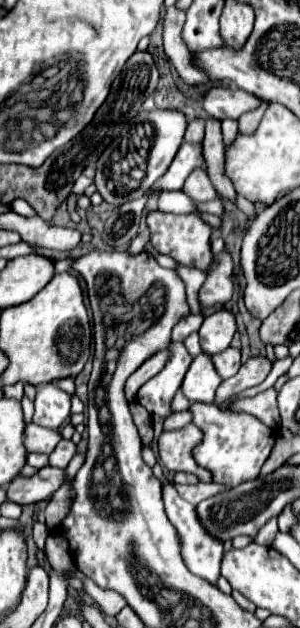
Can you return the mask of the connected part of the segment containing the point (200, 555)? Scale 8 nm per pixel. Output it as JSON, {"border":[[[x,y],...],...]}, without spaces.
{"border":[[[165,483],[163,485],[163,501],[165,501],[165,511],[167,517],[171,519],[171,523],[177,527],[179,535],[181,535],[181,547],[183,547],[183,559],[185,565],[189,567],[189,571],[205,581],[209,581],[211,585],[217,583],[219,579],[219,565],[221,565],[221,557],[223,557],[223,543],[219,543],[217,539],[211,539],[211,535],[207,535],[207,531],[203,531],[197,515],[195,515],[195,507],[187,501],[183,501],[179,497],[179,493],[175,491],[173,483]]]}

